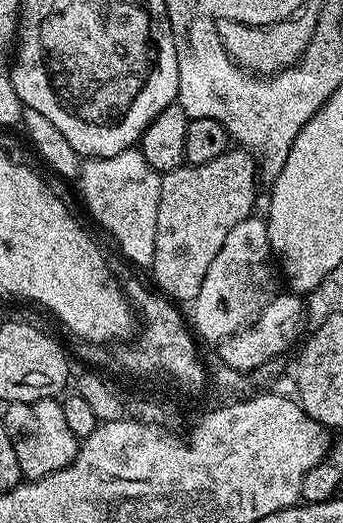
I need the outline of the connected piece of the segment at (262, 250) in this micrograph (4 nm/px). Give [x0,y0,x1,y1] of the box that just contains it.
[189,216,273,344]

